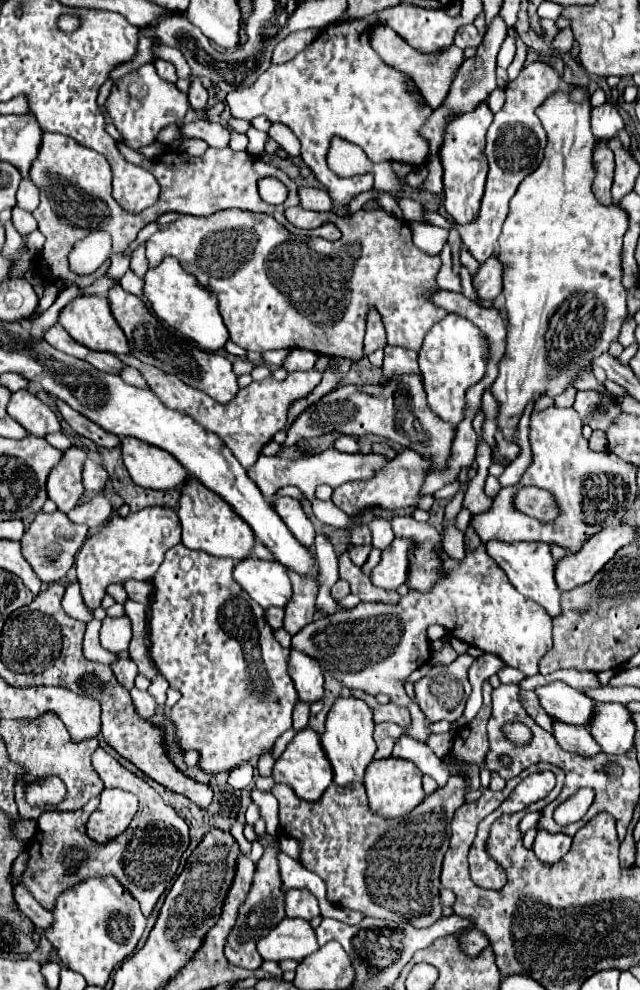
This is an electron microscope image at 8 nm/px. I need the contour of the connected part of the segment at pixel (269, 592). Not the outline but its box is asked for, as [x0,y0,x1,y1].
[233,558,291,608]

